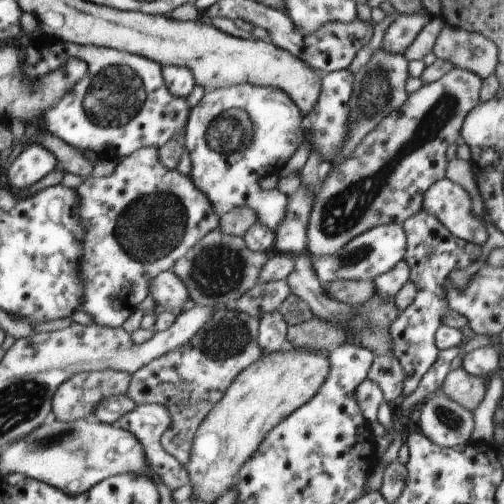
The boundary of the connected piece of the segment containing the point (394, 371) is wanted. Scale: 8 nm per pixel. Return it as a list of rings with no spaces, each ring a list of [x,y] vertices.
[[[390,353],[375,356],[368,372],[368,379],[378,384],[388,402],[402,396],[405,373],[400,362]]]

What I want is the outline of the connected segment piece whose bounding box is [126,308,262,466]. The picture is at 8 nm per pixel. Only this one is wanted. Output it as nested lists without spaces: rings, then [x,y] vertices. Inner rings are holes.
[[[218,308],[214,318],[192,341],[152,360],[131,376],[126,395],[136,405],[150,401],[164,406],[171,415],[172,422],[160,443],[182,465],[188,463],[195,433],[210,410],[242,370],[262,357],[256,343],[258,332],[258,319],[237,313],[232,308]]]

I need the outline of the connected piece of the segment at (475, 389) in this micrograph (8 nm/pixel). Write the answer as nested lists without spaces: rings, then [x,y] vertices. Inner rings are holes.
[[[457,362],[448,372],[440,391],[473,412],[483,401],[487,388],[482,376],[466,373]]]

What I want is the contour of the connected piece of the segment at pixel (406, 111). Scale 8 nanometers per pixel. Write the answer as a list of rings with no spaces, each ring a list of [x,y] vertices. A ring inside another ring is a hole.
[[[454,67],[451,72],[448,72],[442,79],[437,82],[423,84],[423,86],[416,90],[414,93],[410,93],[405,104],[402,107],[391,114],[388,114],[379,124],[377,128],[374,128],[359,144],[358,149],[354,150],[354,153],[344,163],[339,163],[336,167],[331,167],[329,172],[324,176],[322,184],[320,184],[319,194],[314,197],[313,208],[307,227],[307,245],[308,254],[312,257],[328,257],[338,253],[342,248],[346,247],[356,236],[371,230],[379,225],[388,225],[391,223],[397,223],[402,225],[412,215],[417,214],[423,208],[423,199],[425,193],[433,186],[437,181],[446,178],[448,158],[446,153],[448,147],[454,144],[458,137],[461,136],[461,129],[466,119],[466,116],[479,104],[479,95],[483,80],[480,76],[470,72],[470,70],[460,69]]]

